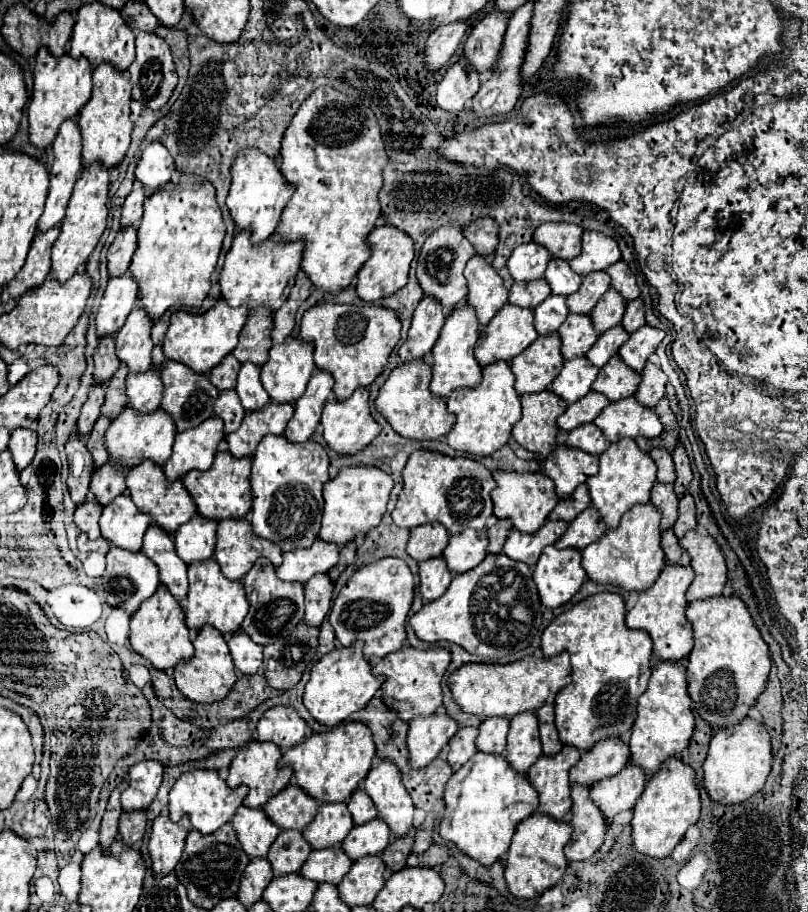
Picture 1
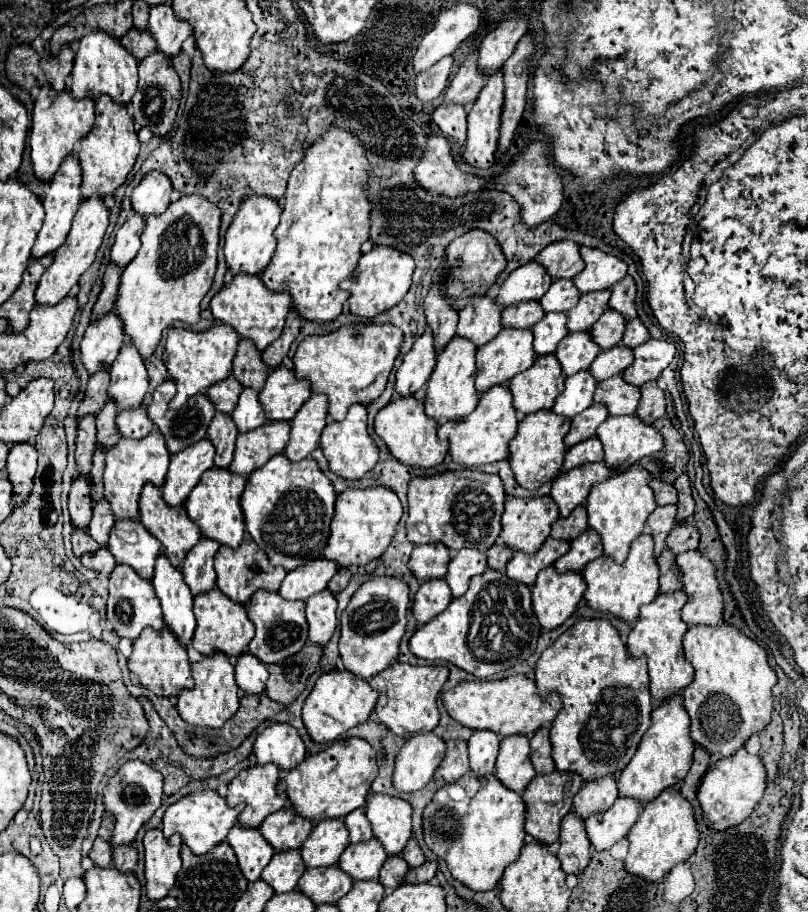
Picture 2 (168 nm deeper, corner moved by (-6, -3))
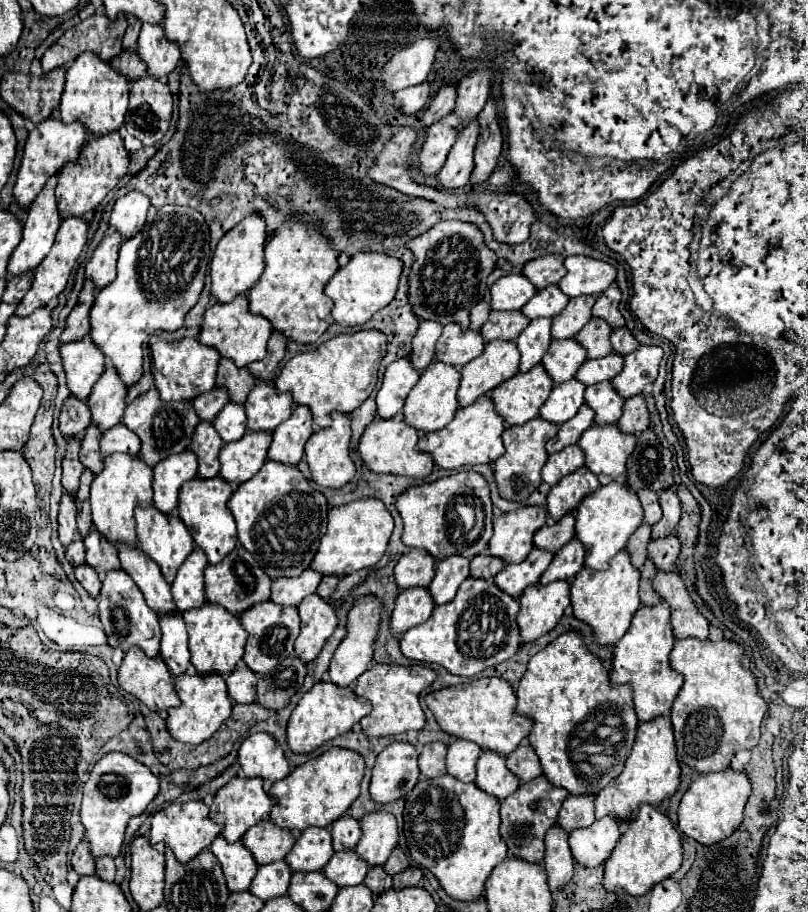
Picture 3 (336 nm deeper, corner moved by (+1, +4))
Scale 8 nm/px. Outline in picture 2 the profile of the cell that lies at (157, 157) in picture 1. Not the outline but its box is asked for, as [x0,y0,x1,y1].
[131,172,171,218]

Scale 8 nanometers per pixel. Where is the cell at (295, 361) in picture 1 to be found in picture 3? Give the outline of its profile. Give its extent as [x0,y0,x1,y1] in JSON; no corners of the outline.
[246,381,292,431]

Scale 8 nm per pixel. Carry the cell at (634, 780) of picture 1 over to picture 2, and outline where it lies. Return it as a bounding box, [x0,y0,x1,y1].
[585,798,641,852]

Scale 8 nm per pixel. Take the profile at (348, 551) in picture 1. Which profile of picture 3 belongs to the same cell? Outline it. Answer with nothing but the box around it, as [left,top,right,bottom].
[316,575,340,599]

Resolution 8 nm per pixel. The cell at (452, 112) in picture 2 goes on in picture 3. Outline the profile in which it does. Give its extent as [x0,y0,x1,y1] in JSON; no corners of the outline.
[420,121,458,175]

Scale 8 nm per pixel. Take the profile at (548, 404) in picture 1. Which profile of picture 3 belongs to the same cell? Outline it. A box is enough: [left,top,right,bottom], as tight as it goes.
[494,417,560,501]

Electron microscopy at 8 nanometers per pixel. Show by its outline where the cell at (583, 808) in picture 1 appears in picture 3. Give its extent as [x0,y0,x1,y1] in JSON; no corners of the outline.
[544,825,574,889]

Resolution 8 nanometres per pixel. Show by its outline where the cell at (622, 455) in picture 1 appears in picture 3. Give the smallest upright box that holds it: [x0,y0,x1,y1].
[576,481,644,569]

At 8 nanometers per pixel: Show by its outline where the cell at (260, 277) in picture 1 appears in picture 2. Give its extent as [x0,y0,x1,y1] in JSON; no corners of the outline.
[211,276,291,350]

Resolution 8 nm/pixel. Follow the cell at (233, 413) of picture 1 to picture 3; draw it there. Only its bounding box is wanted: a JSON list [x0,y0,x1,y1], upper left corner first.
[190,421,224,477]

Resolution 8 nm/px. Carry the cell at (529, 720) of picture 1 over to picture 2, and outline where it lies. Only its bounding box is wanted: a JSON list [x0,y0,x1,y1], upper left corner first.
[495,736,535,792]

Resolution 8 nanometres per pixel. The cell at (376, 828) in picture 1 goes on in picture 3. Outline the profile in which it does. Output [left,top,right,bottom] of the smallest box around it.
[324,849,370,887]

